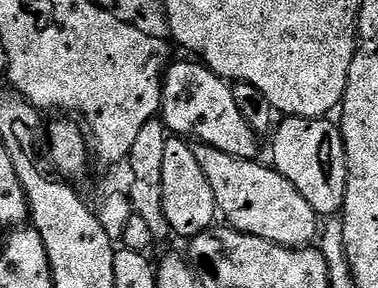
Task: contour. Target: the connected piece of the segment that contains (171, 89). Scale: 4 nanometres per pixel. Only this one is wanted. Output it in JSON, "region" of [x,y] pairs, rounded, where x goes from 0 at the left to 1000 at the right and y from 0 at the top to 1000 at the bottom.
{"region":[[[458,215],[434,253],[434,299],[423,319],[423,399],[452,465],[497,490],[550,497],[566,517],[632,552],[677,552],[683,458],[640,406],[611,299],[569,260],[537,215]]]}

